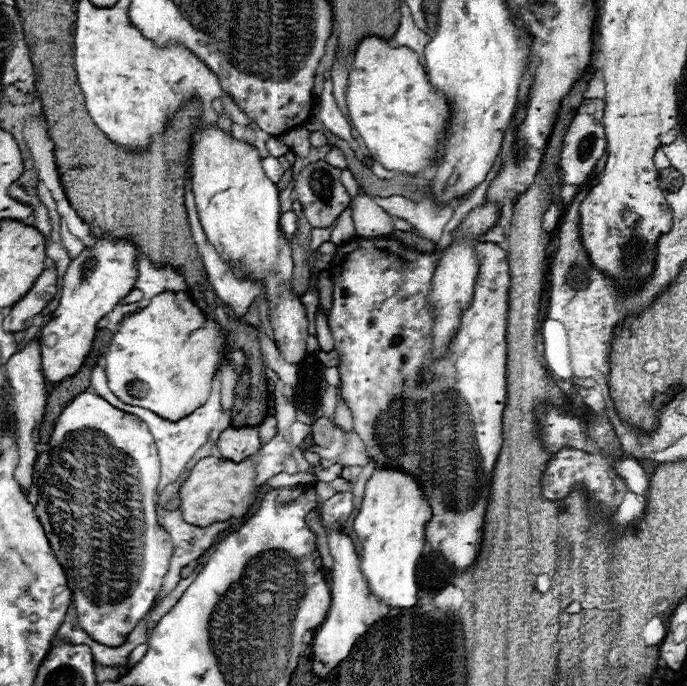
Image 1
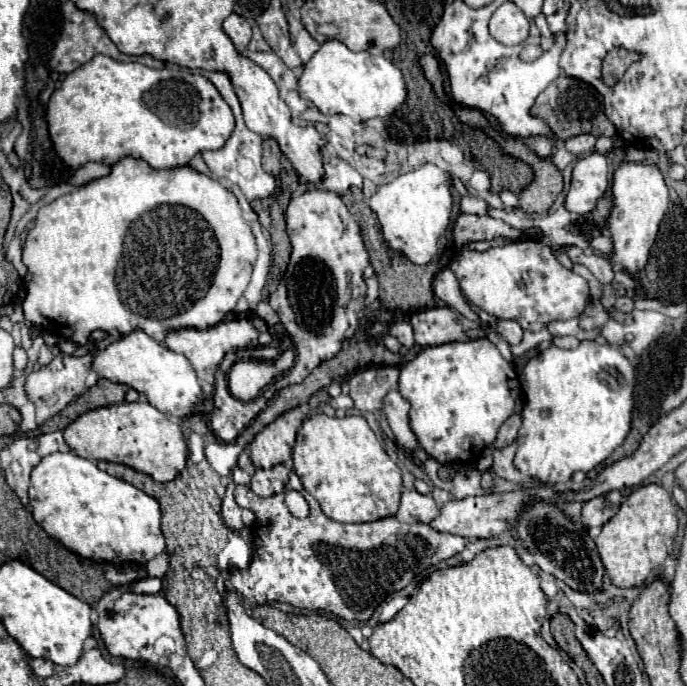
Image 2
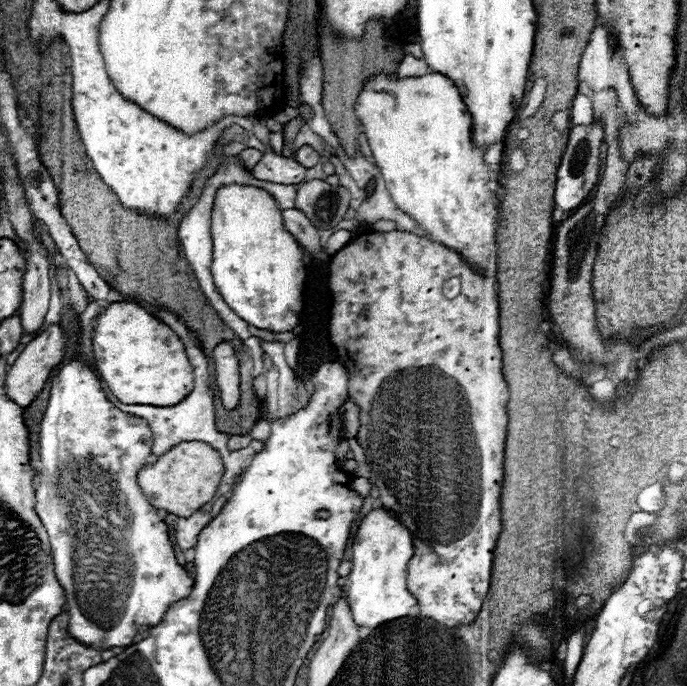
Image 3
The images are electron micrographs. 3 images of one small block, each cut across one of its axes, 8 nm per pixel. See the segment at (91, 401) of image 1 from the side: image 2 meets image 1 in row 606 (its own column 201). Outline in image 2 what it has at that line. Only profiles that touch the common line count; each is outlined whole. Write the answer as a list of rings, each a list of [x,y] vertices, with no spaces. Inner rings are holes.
[[[102,54],[70,72],[62,86],[54,90],[46,108],[46,122],[58,158],[72,170],[86,162],[102,162],[110,166],[124,156],[142,158],[158,170],[186,166],[194,154],[224,146],[234,130],[234,114],[230,106],[202,74],[192,74],[184,68],[154,70],[138,62],[122,64]]]

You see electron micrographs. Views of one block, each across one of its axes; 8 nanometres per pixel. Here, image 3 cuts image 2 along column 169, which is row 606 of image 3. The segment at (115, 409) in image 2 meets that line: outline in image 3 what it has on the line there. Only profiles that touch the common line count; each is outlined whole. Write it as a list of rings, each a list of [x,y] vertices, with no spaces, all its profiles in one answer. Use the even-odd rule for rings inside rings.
[[[386,232],[386,234],[364,234],[354,242],[344,246],[334,254],[330,262],[328,284],[334,296],[332,316],[330,316],[330,340],[338,350],[340,362],[350,374],[350,400],[360,406],[360,432],[358,444],[364,448],[366,462],[376,476],[374,482],[380,488],[380,500],[386,510],[390,510],[412,534],[414,556],[408,562],[406,570],[406,588],[418,600],[418,614],[430,618],[446,628],[464,626],[476,620],[482,602],[490,586],[492,572],[492,554],[496,540],[502,528],[502,480],[504,480],[504,442],[508,426],[508,386],[502,374],[502,348],[500,348],[500,324],[498,324],[498,300],[496,300],[496,276],[494,272],[488,278],[476,274],[466,260],[436,242],[430,242],[426,236],[406,234],[406,232]]]

